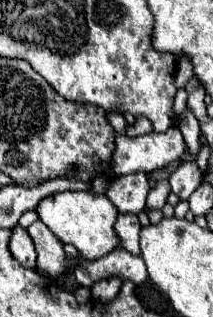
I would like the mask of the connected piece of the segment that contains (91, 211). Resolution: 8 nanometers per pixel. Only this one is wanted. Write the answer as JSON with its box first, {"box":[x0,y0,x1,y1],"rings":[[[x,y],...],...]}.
{"box":[36,191,118,259],"rings":[[[62,191],[54,195],[46,195],[36,205],[38,219],[62,241],[70,243],[78,249],[84,259],[100,259],[118,247],[118,237],[114,233],[114,223],[118,217],[116,207],[104,195],[96,195],[92,191]]]}

